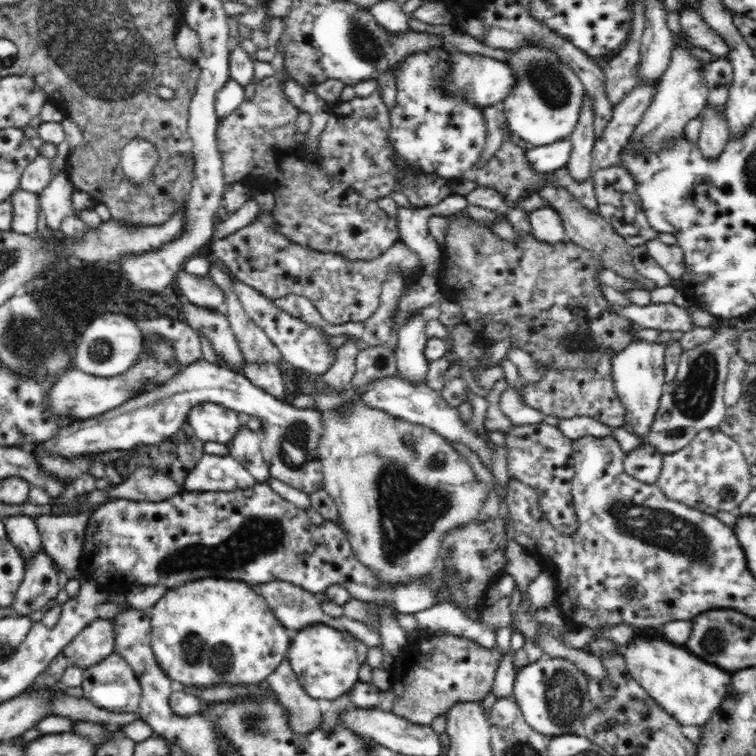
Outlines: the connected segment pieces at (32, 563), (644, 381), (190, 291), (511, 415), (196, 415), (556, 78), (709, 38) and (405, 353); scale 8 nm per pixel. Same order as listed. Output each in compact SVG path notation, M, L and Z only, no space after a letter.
M44 549L25 561L24 578L12 604L18 617L28 617L32 610L53 602L59 592L60 571L61 568Z
M637 339L630 341L624 352L613 355L612 380L614 390L628 411L623 426L632 434L645 442L645 434L649 431L654 415L659 407L665 377L665 353L668 343L656 343Z
M181 269L176 274L176 284L186 302L206 309L223 309L226 297L210 277L189 274Z
M508 385L506 387L506 390L500 395L499 405L513 425L540 424L544 420L545 414L522 401L514 386Z
M199 402L187 412L187 420L202 442L227 444L239 431L242 415L212 402Z
M520 46L506 50L509 54L504 61L520 72L520 82L513 88L512 94L500 108L506 113L511 128L520 139L531 146L541 147L565 139L571 135L582 108L582 97L585 92L582 81L568 68L557 55L543 46Z
M695 5L680 11L679 15L683 30L677 37L681 38L681 42L690 47L704 48L704 50L722 58L730 56L730 47L726 41L716 31L708 27Z
M419 310L414 311L399 328L398 342L394 348L397 373L404 374L404 381L408 383L427 380L429 364L423 354L423 348L429 339L425 333L426 324L422 310Z

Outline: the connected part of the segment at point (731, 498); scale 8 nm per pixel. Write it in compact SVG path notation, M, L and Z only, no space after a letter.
M718 426L698 431L684 448L664 453L656 484L665 496L715 516L718 511L736 513L753 489L751 478L750 464L741 446Z

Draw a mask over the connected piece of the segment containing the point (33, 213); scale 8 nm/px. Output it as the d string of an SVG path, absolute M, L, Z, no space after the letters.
M18 188L8 200L12 205L12 232L22 235L34 234L37 230L38 194Z

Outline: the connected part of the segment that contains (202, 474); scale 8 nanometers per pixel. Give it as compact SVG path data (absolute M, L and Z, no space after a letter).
M230 454L206 455L186 475L183 490L216 492L248 488L256 484L254 475Z

